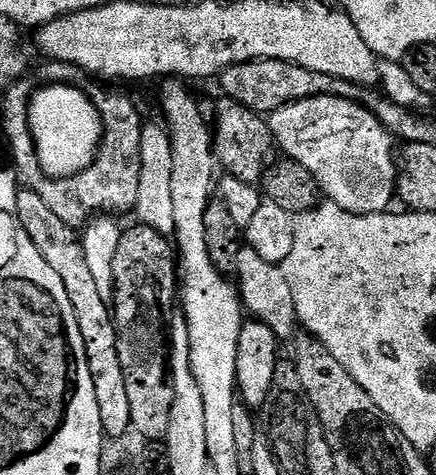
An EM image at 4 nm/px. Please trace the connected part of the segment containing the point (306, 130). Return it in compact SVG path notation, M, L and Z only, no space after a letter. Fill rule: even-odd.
M315 96L279 108L267 122L279 151L281 148L287 159L306 166L331 203L359 216L393 207L398 196L398 160L392 157L394 137L369 108L337 96Z

